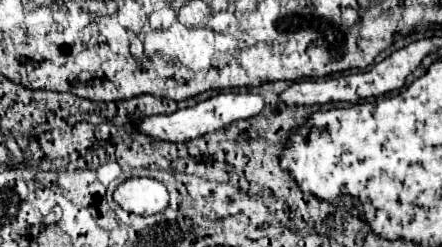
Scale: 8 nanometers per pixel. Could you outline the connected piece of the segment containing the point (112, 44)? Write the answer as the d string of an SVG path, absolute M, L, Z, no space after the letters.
M111 16L102 17L98 27L107 41L112 52L128 56L130 55L130 41L135 34L126 31L119 23L113 23Z

